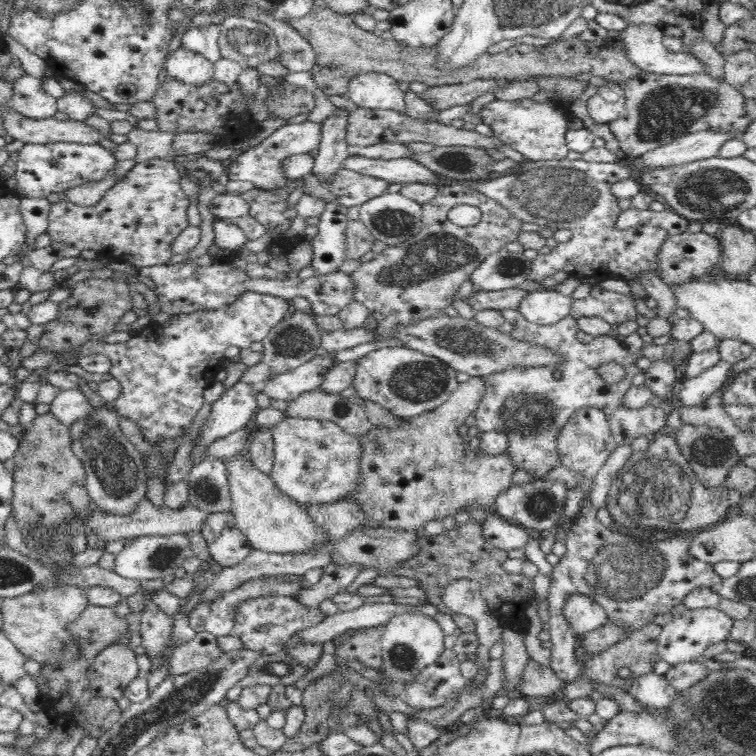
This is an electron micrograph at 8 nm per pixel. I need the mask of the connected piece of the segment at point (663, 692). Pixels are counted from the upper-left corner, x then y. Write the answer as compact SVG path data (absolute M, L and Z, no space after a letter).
M652 672L640 676L629 689L630 694L644 707L666 709L676 701L677 691L666 681L665 676Z

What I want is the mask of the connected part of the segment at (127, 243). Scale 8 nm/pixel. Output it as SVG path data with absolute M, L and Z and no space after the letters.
M156 159L137 164L122 182L108 190L108 194L100 200L96 208L81 208L69 201L52 204L47 234L50 235L52 243L66 243L80 251L94 250L98 256L115 262L130 262L137 269L167 264L172 258L171 245L189 226L188 208L191 202L180 185L182 173L179 164L170 159Z

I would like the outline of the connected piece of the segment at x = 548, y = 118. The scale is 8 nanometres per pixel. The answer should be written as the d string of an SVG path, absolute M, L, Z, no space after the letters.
M528 98L516 101L497 99L484 105L480 115L483 123L494 130L493 136L518 150L528 161L551 161L566 159L569 153L569 146L565 141L570 120L568 107L558 100L541 104Z

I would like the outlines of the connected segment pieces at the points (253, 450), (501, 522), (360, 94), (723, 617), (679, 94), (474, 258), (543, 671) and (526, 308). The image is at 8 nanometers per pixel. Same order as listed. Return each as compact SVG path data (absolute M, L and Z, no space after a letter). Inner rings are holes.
M253 429L246 455L256 469L268 476L270 476L275 463L275 446L272 429Z
M492 514L483 522L483 536L495 547L506 552L525 550L532 539L526 529L507 523L502 517Z
M360 73L349 84L348 97L358 108L395 110L404 113L405 86L384 73Z
M692 608L685 610L680 617L661 628L658 640L658 655L670 666L695 663L697 658L704 657L710 646L728 640L733 627L733 618L719 608Z
M641 70L619 85L625 92L625 110L620 118L609 123L609 128L629 159L638 159L685 134L744 132L752 123L744 109L746 97L725 80L718 81L708 73L663 75Z
M452 183L444 185L438 198L421 206L423 211L424 228L418 236L411 237L408 242L400 246L388 246L384 252L375 255L373 260L362 263L357 271L352 274L356 283L356 301L364 304L366 309L377 321L377 326L372 332L372 340L380 341L390 339L397 333L397 328L416 324L419 320L442 318L445 310L452 307L459 288L466 282L471 281L472 273L491 254L504 250L512 242L518 242L524 221L516 219L512 212L492 198L486 197L470 184ZM472 205L482 211L482 220L474 227L461 228L448 219L448 213L456 206Z
M531 659L523 674L521 680L524 681L524 686L522 686L521 696L527 699L550 695L556 698L564 686L551 668L540 666Z
M535 291L522 300L520 313L530 322L551 325L571 315L572 302L572 296L557 291Z

